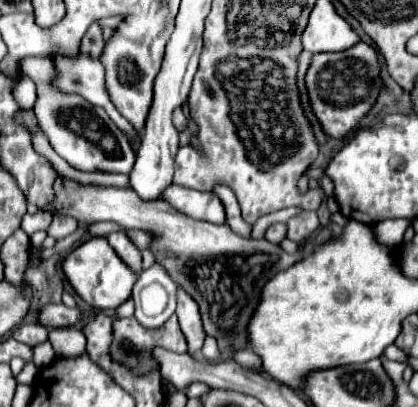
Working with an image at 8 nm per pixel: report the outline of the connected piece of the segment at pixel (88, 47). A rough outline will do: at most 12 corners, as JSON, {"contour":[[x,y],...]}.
{"contour":[[93,23],[81,51],[99,59],[105,47],[101,25]]}

